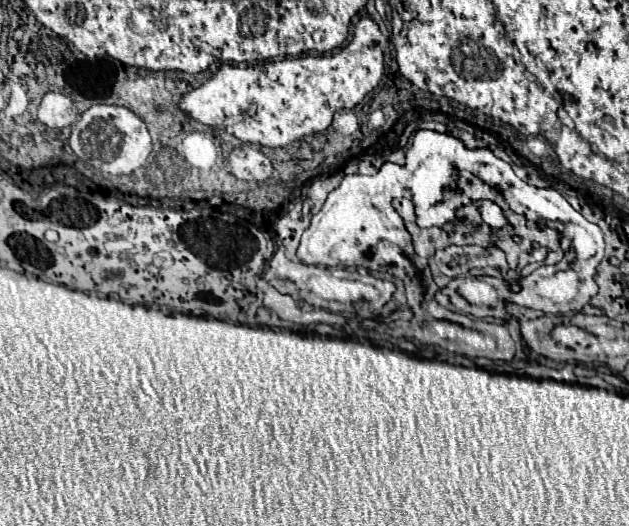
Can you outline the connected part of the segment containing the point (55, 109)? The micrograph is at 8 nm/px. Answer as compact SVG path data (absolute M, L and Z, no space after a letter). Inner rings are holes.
M47 92L39 104L39 122L47 128L65 128L77 120L79 112L73 100L59 92Z

